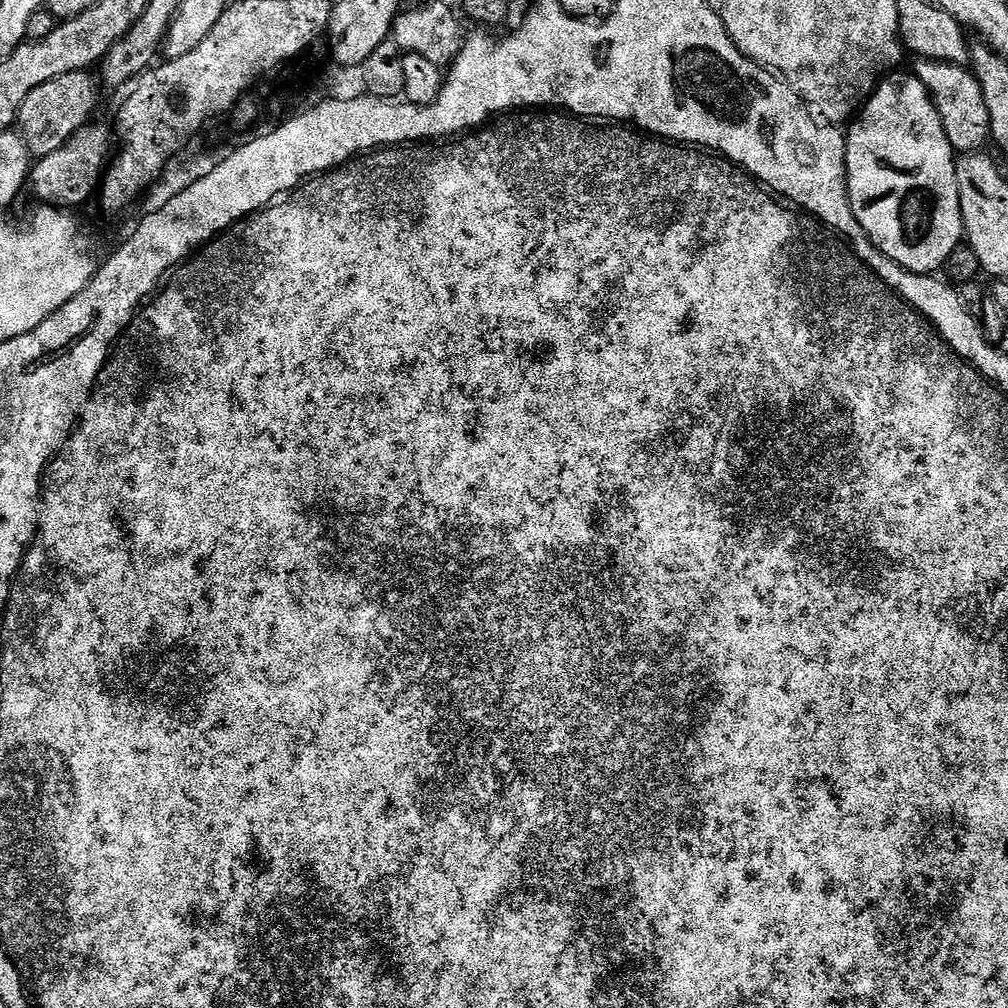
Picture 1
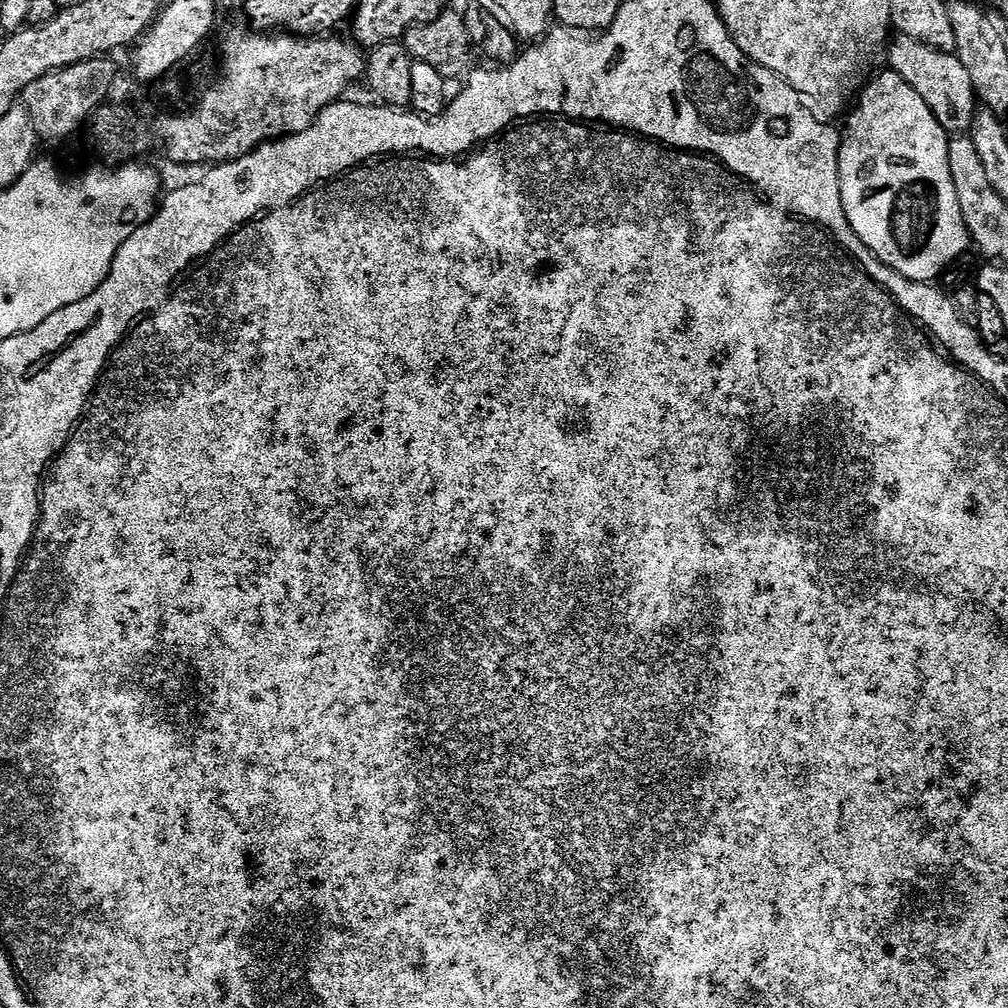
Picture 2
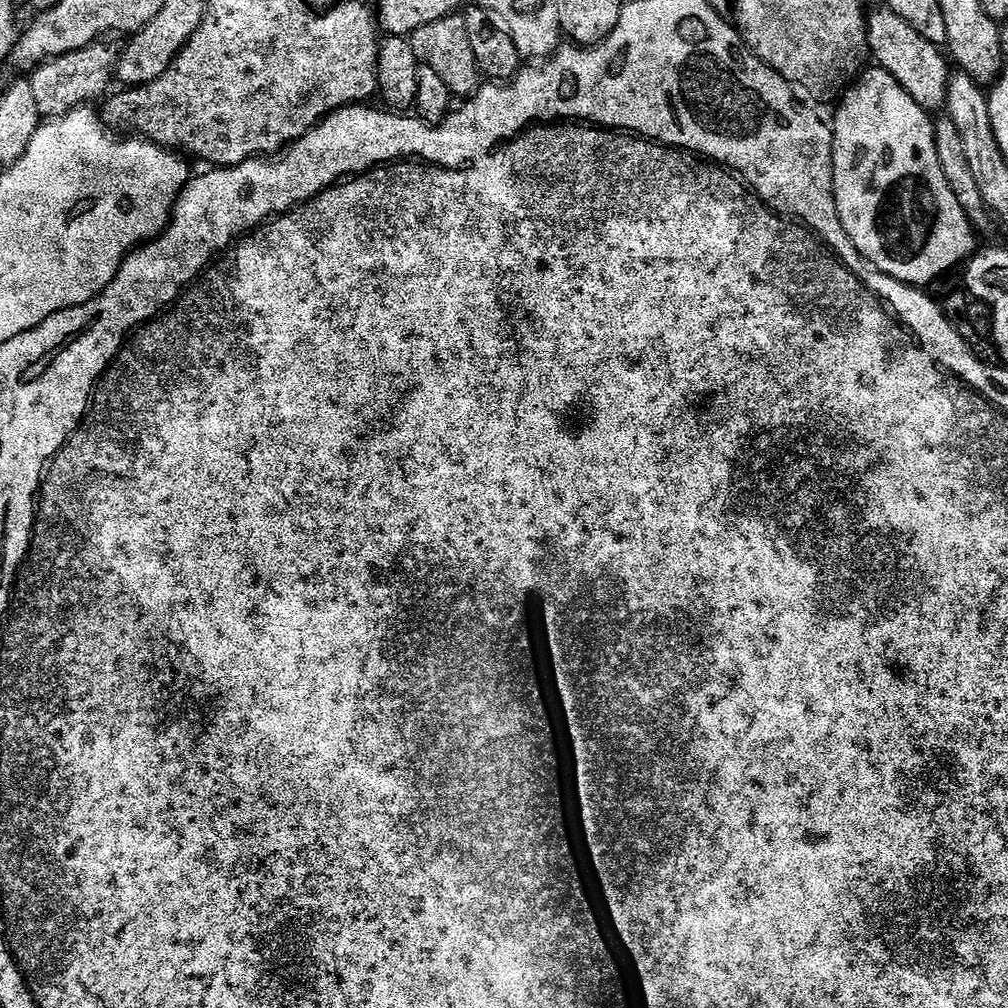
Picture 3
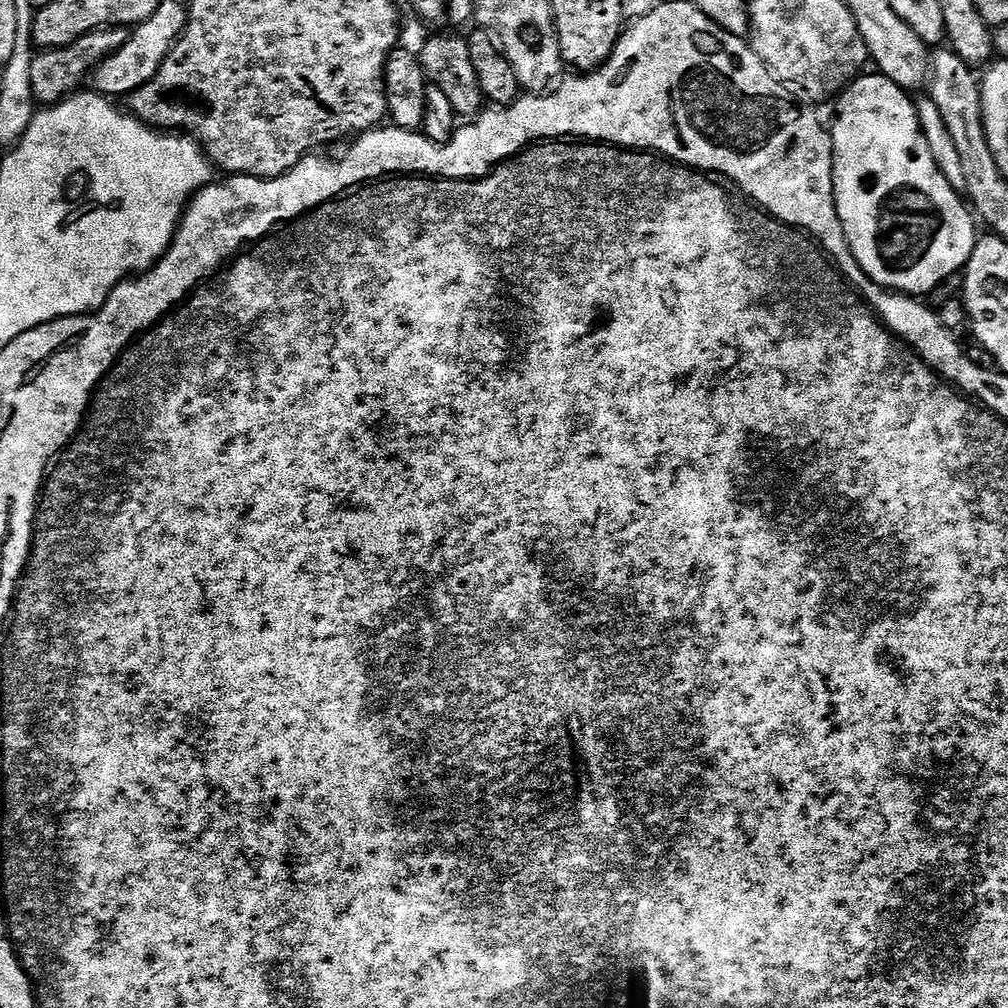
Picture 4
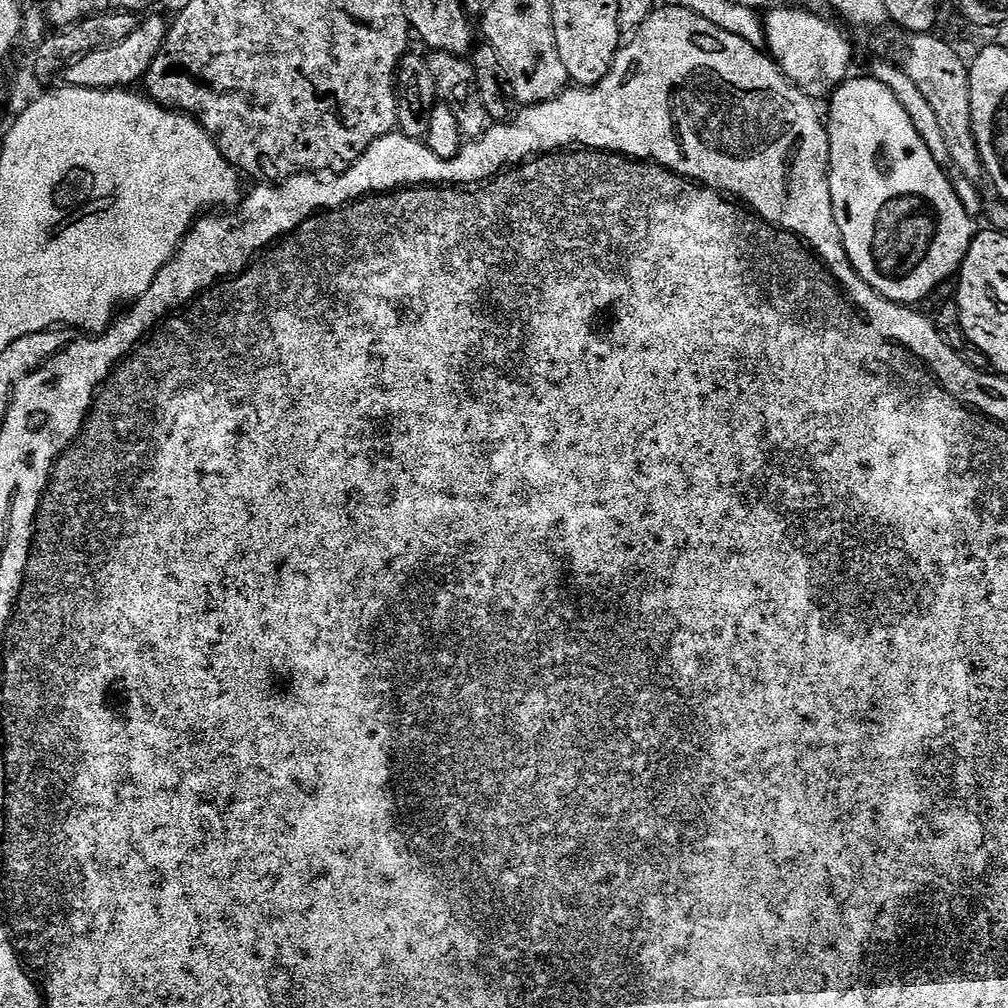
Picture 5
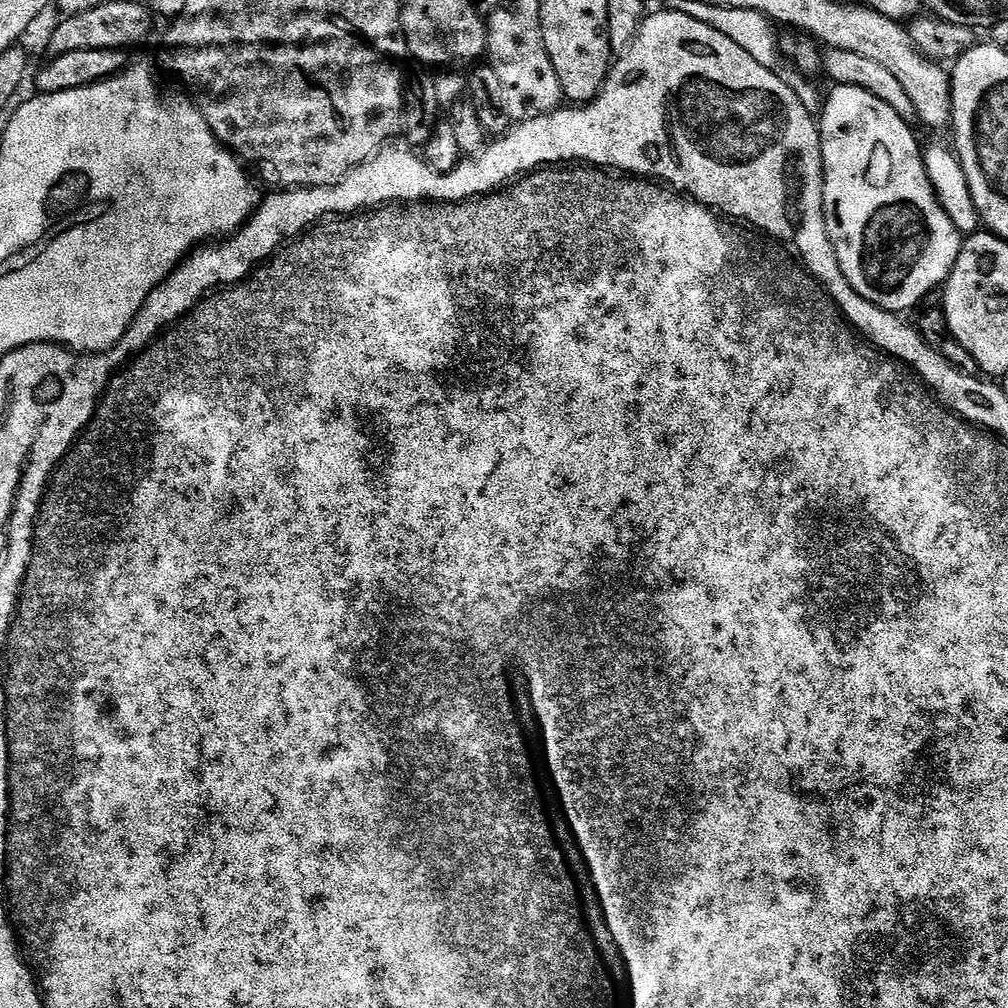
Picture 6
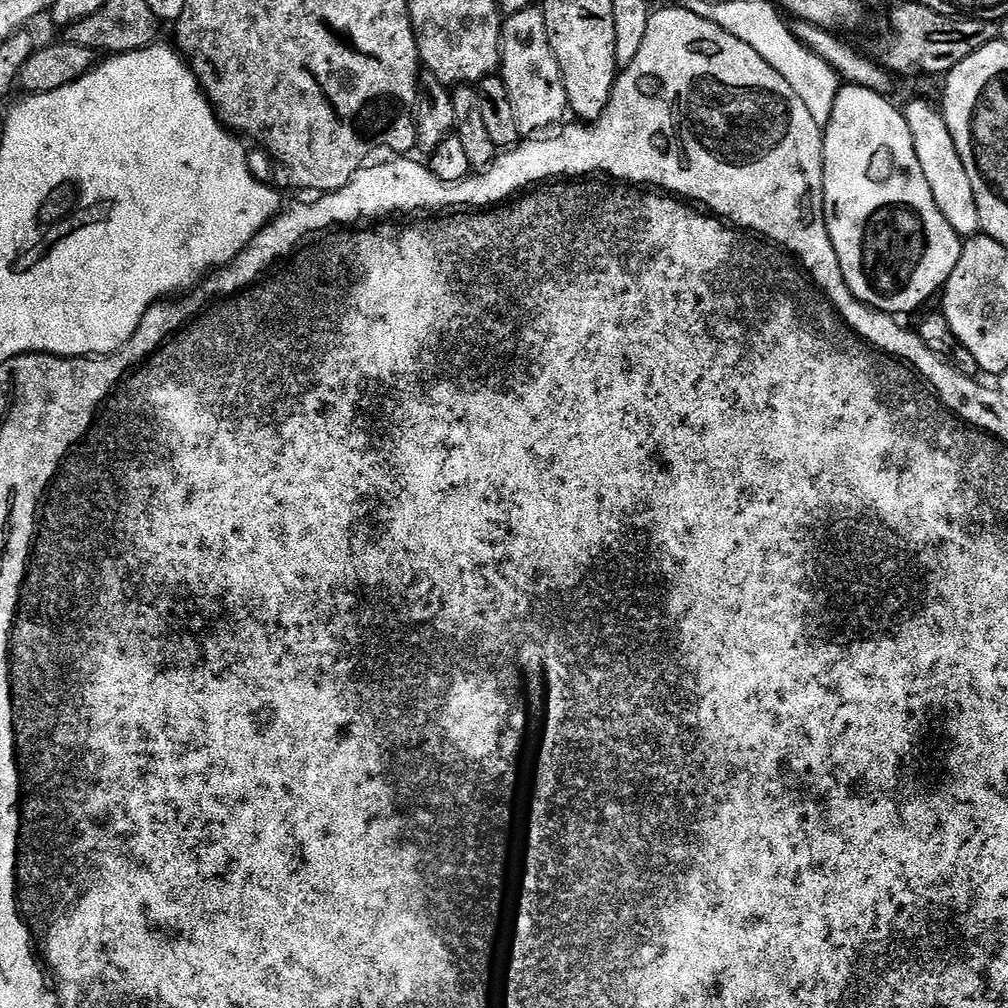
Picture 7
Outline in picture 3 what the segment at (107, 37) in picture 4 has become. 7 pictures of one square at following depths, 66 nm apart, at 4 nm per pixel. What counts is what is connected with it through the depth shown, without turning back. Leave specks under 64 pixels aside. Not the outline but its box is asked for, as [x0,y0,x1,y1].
[27,42,122,117]

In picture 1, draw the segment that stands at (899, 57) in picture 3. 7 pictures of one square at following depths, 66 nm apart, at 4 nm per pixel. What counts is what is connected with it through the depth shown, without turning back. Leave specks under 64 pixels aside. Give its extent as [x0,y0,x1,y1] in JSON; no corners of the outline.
[914,60,990,153]

